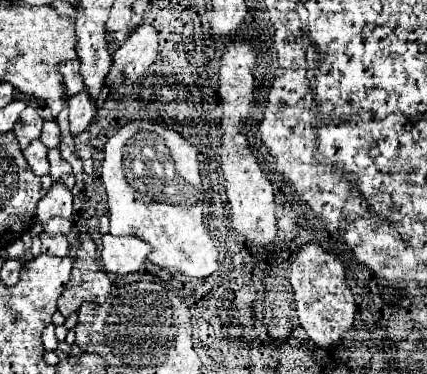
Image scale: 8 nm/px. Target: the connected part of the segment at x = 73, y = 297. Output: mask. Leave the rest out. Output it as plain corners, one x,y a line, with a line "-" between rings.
83,237
73,261
71,281
67,283
65,291
57,301
59,311
63,317
69,317
71,313
79,311
83,301
105,303
109,293
111,293
111,279
101,267
97,245
93,239

